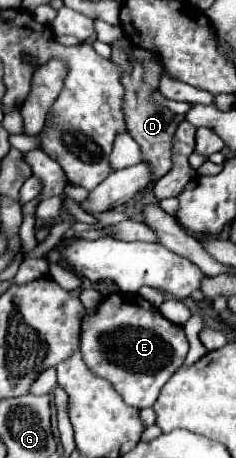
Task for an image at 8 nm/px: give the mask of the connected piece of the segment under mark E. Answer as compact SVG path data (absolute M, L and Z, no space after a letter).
M137 293L107 295L97 307L85 309L81 319L79 349L85 365L103 377L131 407L151 407L161 387L183 365L189 343L181 325L161 317L159 309Z

